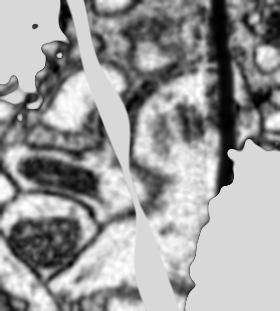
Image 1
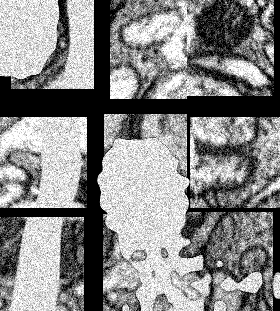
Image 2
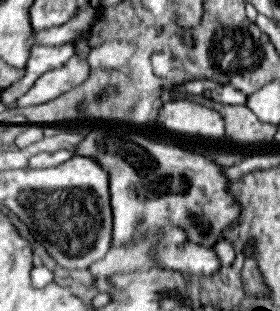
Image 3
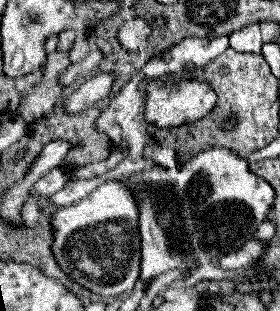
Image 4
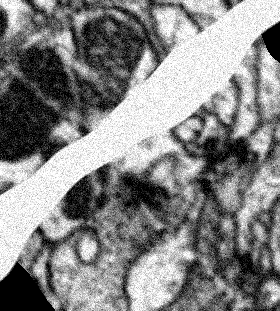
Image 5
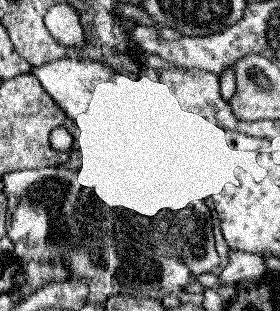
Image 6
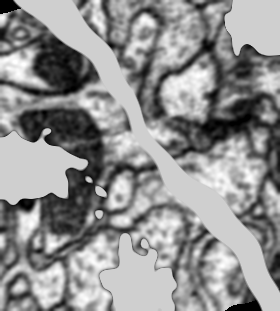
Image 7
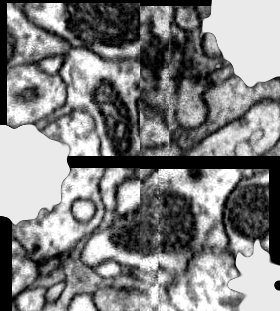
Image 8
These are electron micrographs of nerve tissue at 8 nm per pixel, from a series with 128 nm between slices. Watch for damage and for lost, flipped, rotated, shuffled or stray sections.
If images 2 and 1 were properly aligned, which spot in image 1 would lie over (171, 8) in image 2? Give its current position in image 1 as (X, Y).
(171, 9)

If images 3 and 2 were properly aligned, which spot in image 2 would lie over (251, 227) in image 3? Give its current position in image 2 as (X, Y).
(249, 247)

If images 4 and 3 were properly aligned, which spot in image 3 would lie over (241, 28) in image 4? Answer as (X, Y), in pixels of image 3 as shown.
(269, 86)

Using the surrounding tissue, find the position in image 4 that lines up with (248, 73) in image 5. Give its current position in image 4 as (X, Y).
(8, 202)

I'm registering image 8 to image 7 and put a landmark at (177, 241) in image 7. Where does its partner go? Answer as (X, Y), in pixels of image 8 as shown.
(60, 125)

